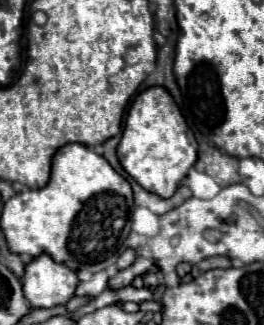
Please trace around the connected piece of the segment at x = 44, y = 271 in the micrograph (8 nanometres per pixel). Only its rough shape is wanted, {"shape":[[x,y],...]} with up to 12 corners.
{"shape":[[43,253],[25,267],[31,307],[65,305],[79,279]]}

